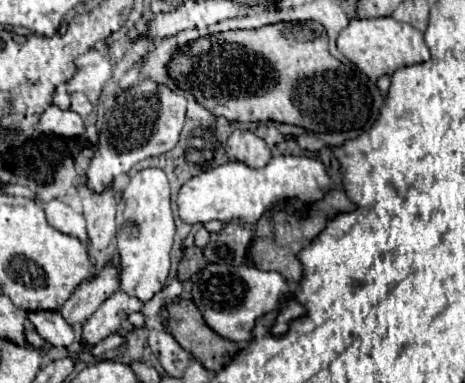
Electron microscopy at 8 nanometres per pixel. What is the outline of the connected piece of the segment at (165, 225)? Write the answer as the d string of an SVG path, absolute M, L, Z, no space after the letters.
M144 168L132 174L116 214L116 240L120 252L120 290L148 302L166 284L170 272L170 250L174 240L174 216L170 208L170 186L164 170Z

